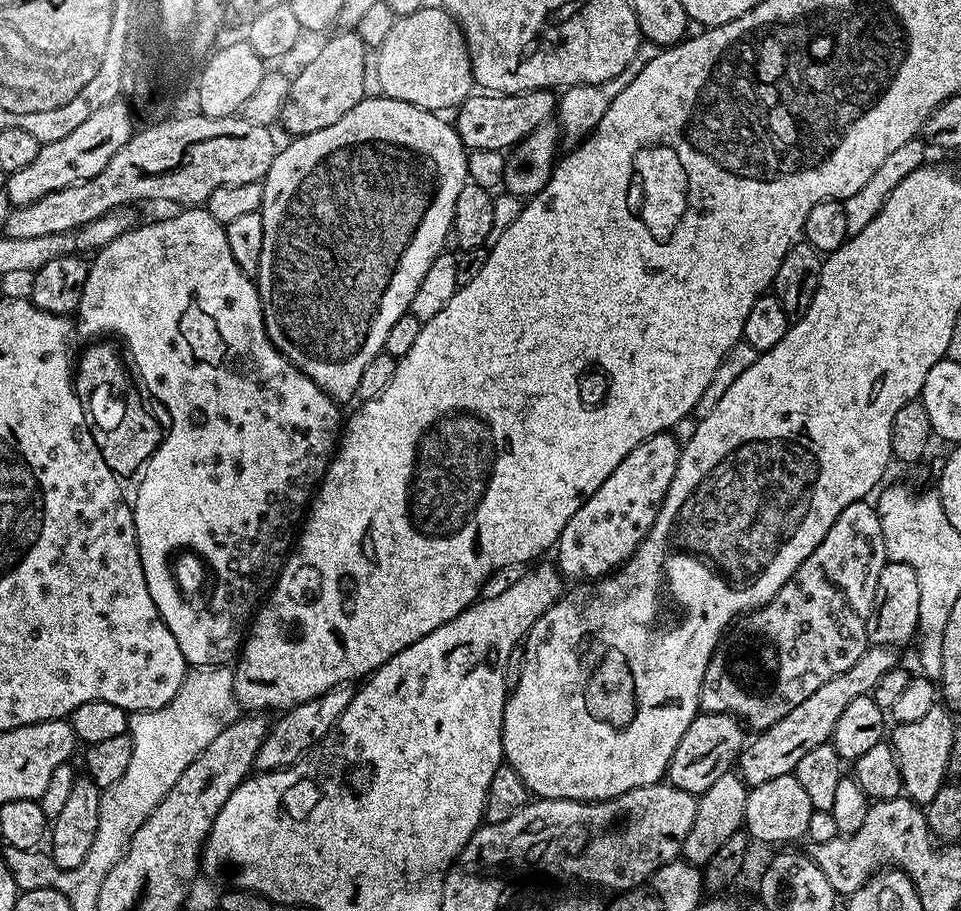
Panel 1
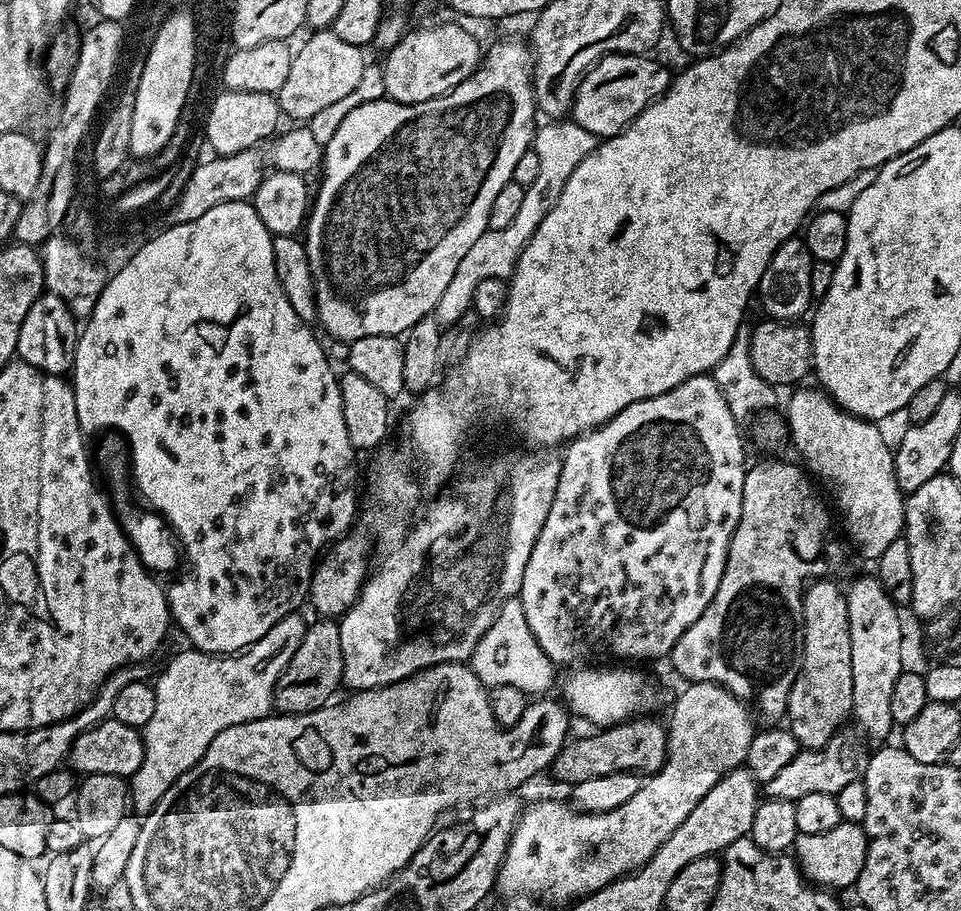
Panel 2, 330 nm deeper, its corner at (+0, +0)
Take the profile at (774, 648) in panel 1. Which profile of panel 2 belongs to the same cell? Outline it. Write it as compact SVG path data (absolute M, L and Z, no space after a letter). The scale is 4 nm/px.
M772 460L753 468L751 465L745 471L742 514L730 538L722 582L718 582L710 606L702 610L702 618L678 638L670 653L672 668L684 682L710 682L722 686L751 706L754 712L756 707L755 715L768 720L764 722L783 721L788 710L790 686L794 686L794 678L800 669L804 641L802 602L806 585L817 578L835 577L835 572L844 568L845 545L836 541L836 532L832 529L833 513L830 508L828 513L815 487L809 473L796 462L783 464L780 460Z

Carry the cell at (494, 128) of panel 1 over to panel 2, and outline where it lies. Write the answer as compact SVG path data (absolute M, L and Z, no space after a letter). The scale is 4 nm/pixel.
M613 52L593 64L580 78L576 96L572 100L570 119L582 130L598 138L616 136L646 106L656 101L671 84L673 73L648 54Z

